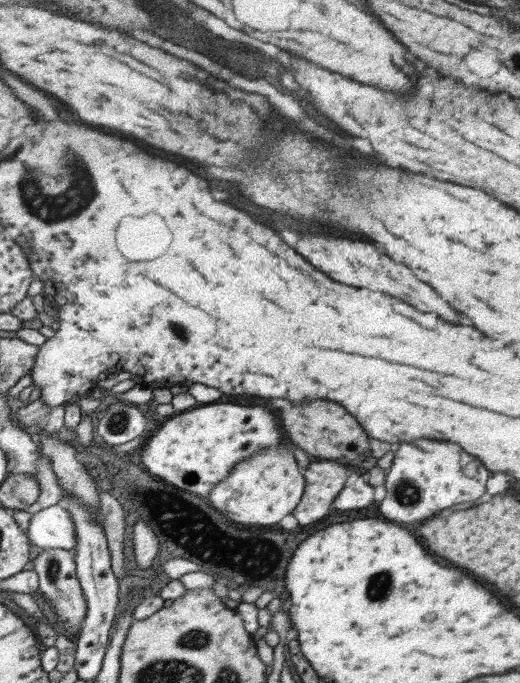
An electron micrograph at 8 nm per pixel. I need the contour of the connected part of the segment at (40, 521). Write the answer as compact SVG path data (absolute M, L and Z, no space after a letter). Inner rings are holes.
M47 506L30 515L27 534L33 550L45 548L75 548L75 527L69 513L61 506Z

